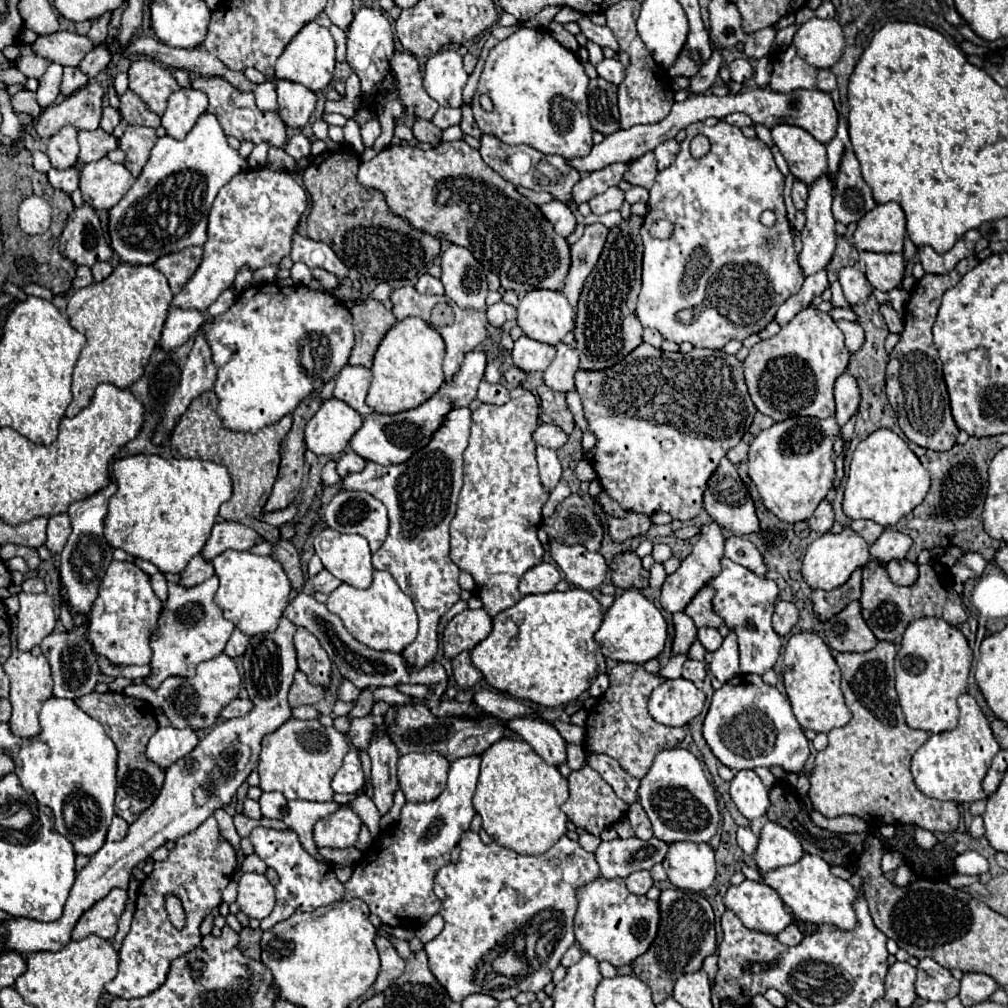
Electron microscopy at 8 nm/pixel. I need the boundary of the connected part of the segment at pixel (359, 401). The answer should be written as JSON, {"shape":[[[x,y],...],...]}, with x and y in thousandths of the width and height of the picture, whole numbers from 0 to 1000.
{"shape":[[[342,362],[332,378],[332,394],[354,406],[358,412],[370,410],[370,406],[362,400],[364,386],[368,380],[368,366],[358,362]]]}

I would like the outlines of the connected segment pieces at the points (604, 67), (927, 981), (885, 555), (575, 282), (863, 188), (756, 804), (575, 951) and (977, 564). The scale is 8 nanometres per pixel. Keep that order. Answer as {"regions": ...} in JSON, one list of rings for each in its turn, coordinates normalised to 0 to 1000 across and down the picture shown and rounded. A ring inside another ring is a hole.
{"regions":[[[[598,59],[598,61],[592,64],[592,72],[594,72],[598,78],[602,78],[602,80],[606,80],[606,82],[610,82],[610,84],[614,84],[614,82],[620,78],[620,66],[618,66],[616,61],[612,61],[612,59]]],[[[918,949],[912,953],[912,959],[910,959],[908,981],[910,981],[910,987],[918,993],[939,993],[951,987],[951,973],[943,967],[941,961]]],[[[880,525],[876,527],[876,531],[864,541],[862,549],[864,553],[868,553],[874,561],[878,561],[884,555],[898,555],[902,543],[904,543],[904,533],[888,527],[888,525]]],[[[588,221],[588,223],[582,223],[578,235],[570,243],[566,243],[566,263],[564,263],[564,271],[561,275],[561,283],[555,291],[559,291],[568,305],[572,305],[578,281],[580,281],[582,273],[588,269],[588,265],[598,249],[602,231],[604,231],[604,227],[600,223]]],[[[838,148],[832,170],[826,182],[826,215],[828,219],[842,223],[852,219],[858,211],[868,207],[870,201],[862,184],[856,180],[852,160],[844,148]]],[[[731,765],[725,775],[725,793],[731,803],[743,813],[759,809],[763,801],[763,785],[755,777],[749,765]]],[[[568,938],[568,939],[559,947],[557,957],[559,957],[559,959],[566,959],[566,957],[570,957],[570,955],[576,951],[576,947],[578,947],[578,943],[576,943],[572,938]]],[[[957,549],[945,563],[942,567],[947,578],[956,579],[959,574],[969,574],[975,564],[977,564],[979,557],[971,551],[971,549]]]]}

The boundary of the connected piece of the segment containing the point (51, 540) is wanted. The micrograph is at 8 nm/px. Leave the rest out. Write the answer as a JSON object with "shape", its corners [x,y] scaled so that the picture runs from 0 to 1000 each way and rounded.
{"shape":[[[61,509],[61,511],[53,511],[49,513],[47,519],[47,545],[51,549],[61,549],[61,545],[66,539],[66,533],[70,531],[70,519],[68,519],[68,511]]]}

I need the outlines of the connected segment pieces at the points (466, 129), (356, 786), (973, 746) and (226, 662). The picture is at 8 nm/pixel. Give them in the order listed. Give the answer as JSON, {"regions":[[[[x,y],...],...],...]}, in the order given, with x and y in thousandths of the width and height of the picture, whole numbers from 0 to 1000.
{"regions":[[[[457,104],[457,110],[459,110],[459,116],[457,116],[457,130],[459,132],[465,132],[465,134],[469,134],[469,136],[477,136],[477,128],[473,126],[473,122],[471,122],[471,118],[469,118],[469,112],[467,112],[467,106],[465,104]]],[[[346,743],[338,763],[330,771],[330,785],[332,787],[354,787],[362,781],[362,769],[358,763],[358,755],[354,743]]],[[[961,688],[953,689],[949,693],[949,699],[951,719],[941,727],[924,729],[920,737],[916,737],[906,749],[904,767],[910,781],[922,791],[949,797],[965,797],[971,793],[979,793],[979,787],[975,785],[973,777],[983,759],[983,753],[993,743],[993,739],[989,737],[975,703]]],[[[219,648],[207,656],[197,658],[193,672],[168,672],[156,684],[150,684],[146,680],[128,680],[124,682],[124,688],[148,695],[152,701],[158,701],[174,723],[188,721],[191,725],[199,725],[215,717],[219,703],[227,699],[227,695],[235,693],[237,682],[239,672],[233,656],[227,650]]]]}

